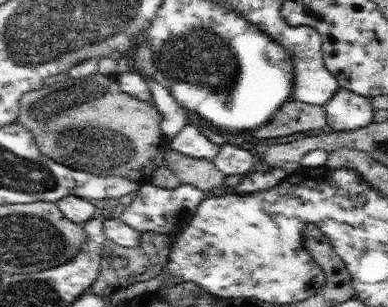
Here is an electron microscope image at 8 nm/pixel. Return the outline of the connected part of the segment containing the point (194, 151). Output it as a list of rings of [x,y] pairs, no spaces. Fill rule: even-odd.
[[[187,124],[171,140],[166,140],[171,148],[197,159],[213,160],[220,146],[207,139],[195,125]]]

